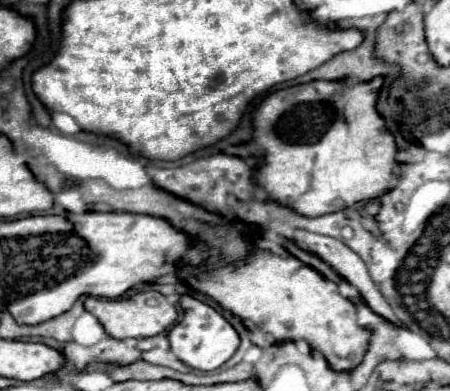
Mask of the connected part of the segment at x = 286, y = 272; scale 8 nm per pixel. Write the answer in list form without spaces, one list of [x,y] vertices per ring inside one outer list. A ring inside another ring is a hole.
[[[254,248],[244,262],[238,262],[236,266],[220,268],[214,272],[202,272],[198,280],[202,284],[204,294],[212,296],[224,310],[230,310],[232,314],[244,320],[252,320],[258,328],[272,334],[278,344],[306,340],[312,350],[322,352],[322,356],[326,358],[328,366],[334,372],[350,372],[366,356],[366,348],[370,344],[372,332],[358,324],[356,304],[338,294],[336,282],[324,278],[314,268],[302,264],[298,258],[280,258],[266,250]]]

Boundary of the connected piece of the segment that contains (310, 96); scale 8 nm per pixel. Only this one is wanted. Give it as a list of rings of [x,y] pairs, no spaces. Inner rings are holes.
[[[382,76],[372,78],[370,82],[358,82],[354,86],[348,86],[348,82],[342,80],[314,80],[308,84],[276,90],[266,96],[254,112],[254,134],[250,140],[250,146],[264,148],[262,166],[258,166],[254,176],[256,184],[260,184],[272,200],[280,200],[280,204],[300,212],[302,216],[338,212],[354,206],[356,202],[380,198],[382,194],[390,192],[398,182],[396,168],[400,162],[396,160],[396,138],[388,130],[376,106],[382,86]]]

